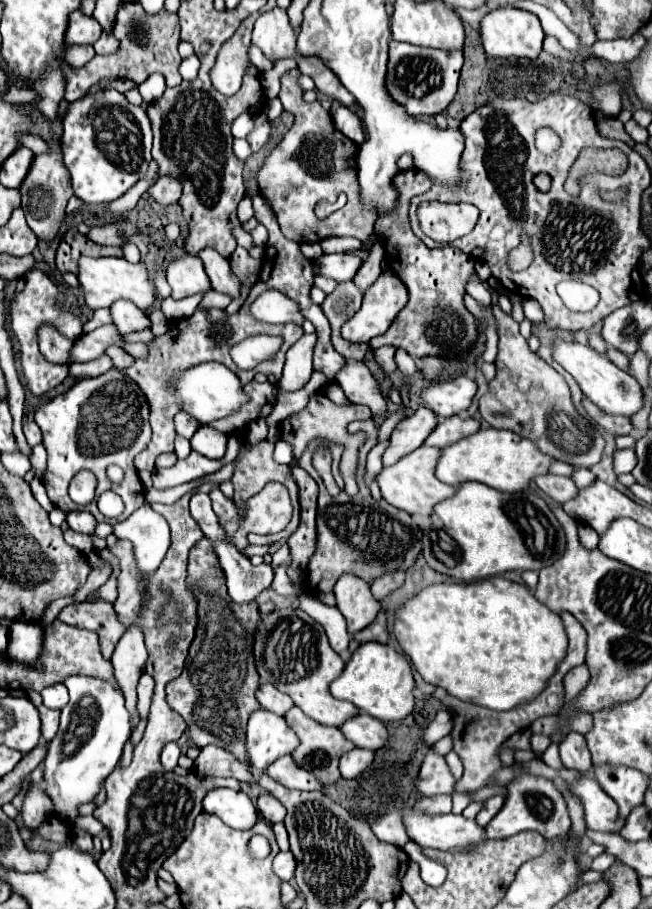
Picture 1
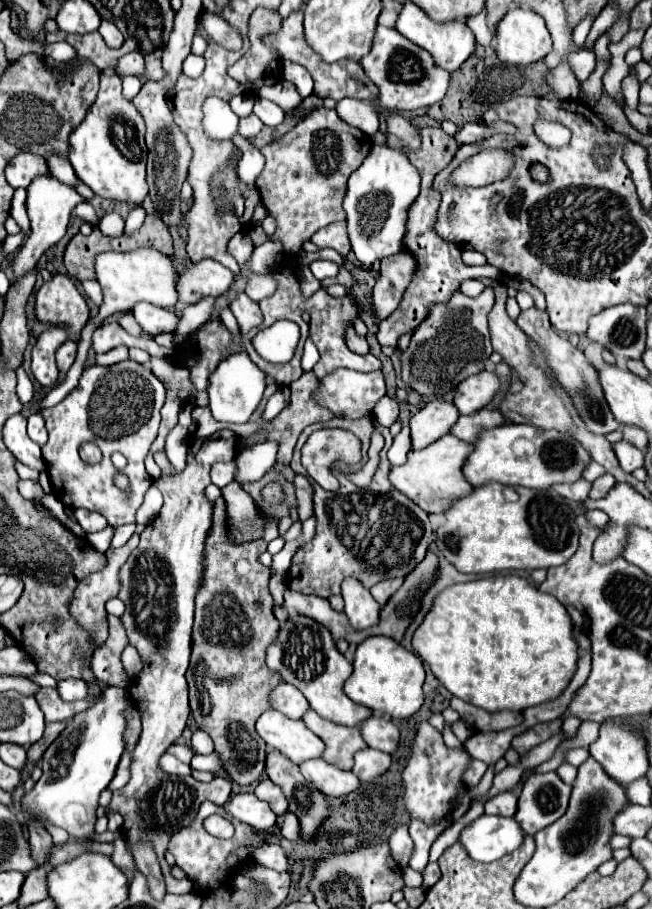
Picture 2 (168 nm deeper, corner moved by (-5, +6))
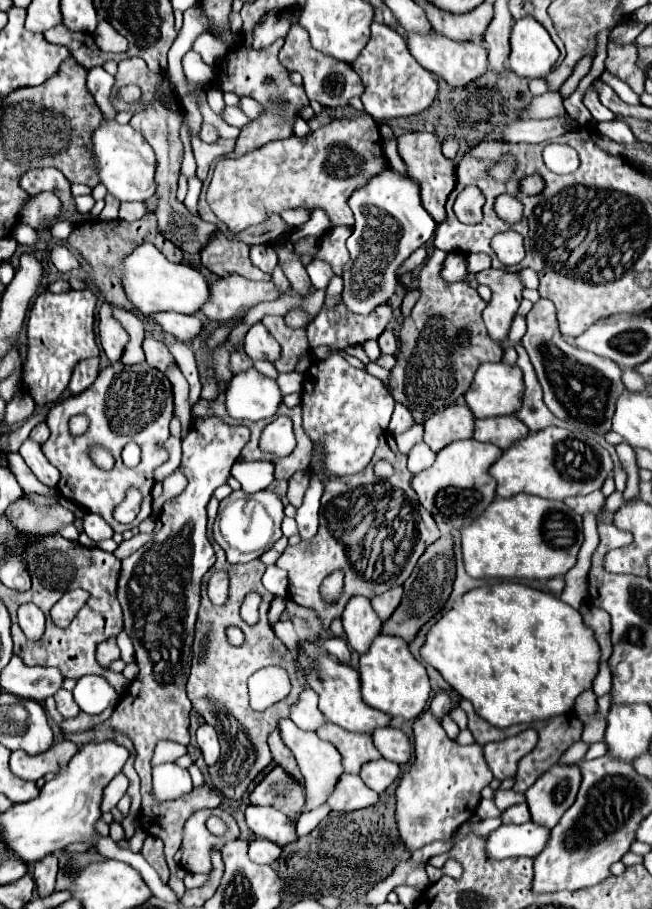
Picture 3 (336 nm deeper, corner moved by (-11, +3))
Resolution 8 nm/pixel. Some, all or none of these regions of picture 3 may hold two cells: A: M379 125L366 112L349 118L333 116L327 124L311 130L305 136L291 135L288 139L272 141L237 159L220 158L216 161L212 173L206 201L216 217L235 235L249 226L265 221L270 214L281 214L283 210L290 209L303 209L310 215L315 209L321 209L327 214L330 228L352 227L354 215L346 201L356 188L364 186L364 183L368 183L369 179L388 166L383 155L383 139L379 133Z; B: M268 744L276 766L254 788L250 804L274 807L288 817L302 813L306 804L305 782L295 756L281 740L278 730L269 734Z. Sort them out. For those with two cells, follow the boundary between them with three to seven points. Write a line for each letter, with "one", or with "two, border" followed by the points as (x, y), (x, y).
A: one
B: two, border (276, 766), (280, 766), (303, 786)

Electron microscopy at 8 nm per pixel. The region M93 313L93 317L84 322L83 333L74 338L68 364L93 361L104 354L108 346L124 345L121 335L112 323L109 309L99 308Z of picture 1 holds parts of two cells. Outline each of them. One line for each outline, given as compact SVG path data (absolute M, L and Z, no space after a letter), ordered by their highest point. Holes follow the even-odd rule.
M99 308L93 312L93 317L90 320L86 320L83 325L83 333L91 332L92 330L112 323L109 309Z
M114 323L99 326L91 332L82 333L75 337L75 342L69 353L69 363L86 363L98 359L104 354L108 346L124 345L121 335L119 335Z

